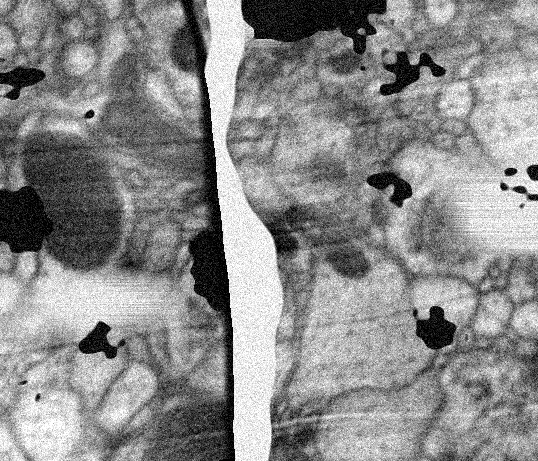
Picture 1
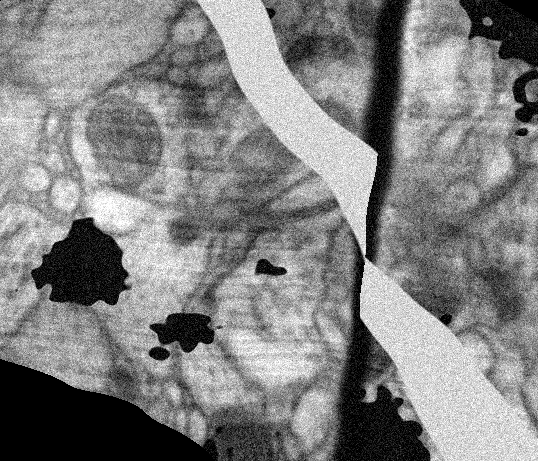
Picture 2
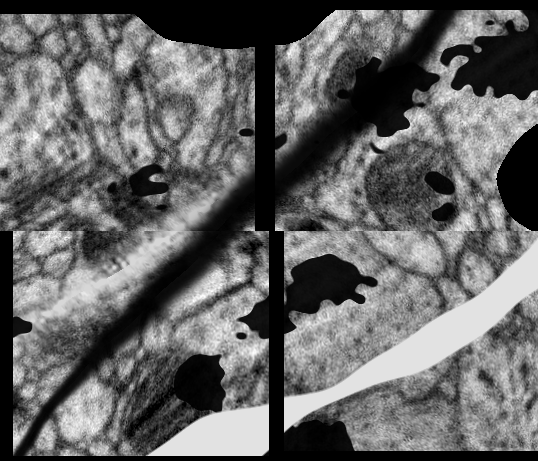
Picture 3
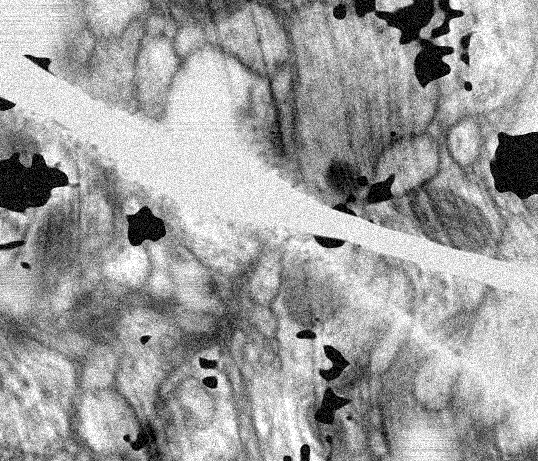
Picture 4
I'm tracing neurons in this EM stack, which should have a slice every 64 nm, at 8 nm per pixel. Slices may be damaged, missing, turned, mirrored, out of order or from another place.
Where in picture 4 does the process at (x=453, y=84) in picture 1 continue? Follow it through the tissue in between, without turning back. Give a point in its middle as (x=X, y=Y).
(x=434, y=382)

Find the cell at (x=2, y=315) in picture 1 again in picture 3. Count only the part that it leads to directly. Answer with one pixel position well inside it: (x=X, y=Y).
(x=39, y=290)

